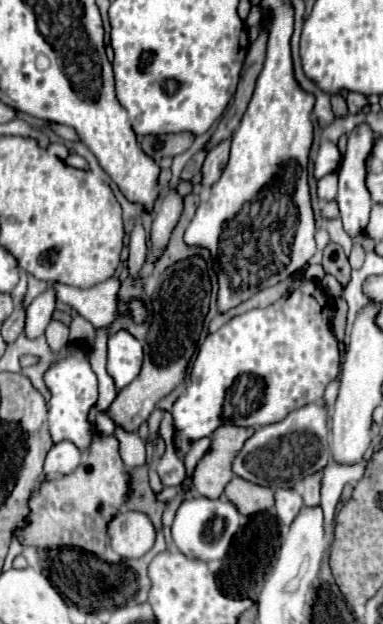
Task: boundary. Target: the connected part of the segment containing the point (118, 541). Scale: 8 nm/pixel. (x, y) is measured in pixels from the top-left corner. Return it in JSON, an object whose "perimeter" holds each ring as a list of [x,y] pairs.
{"perimeter":[[[121,512],[109,524],[111,548],[123,558],[141,558],[155,544],[155,526],[143,512]]]}

